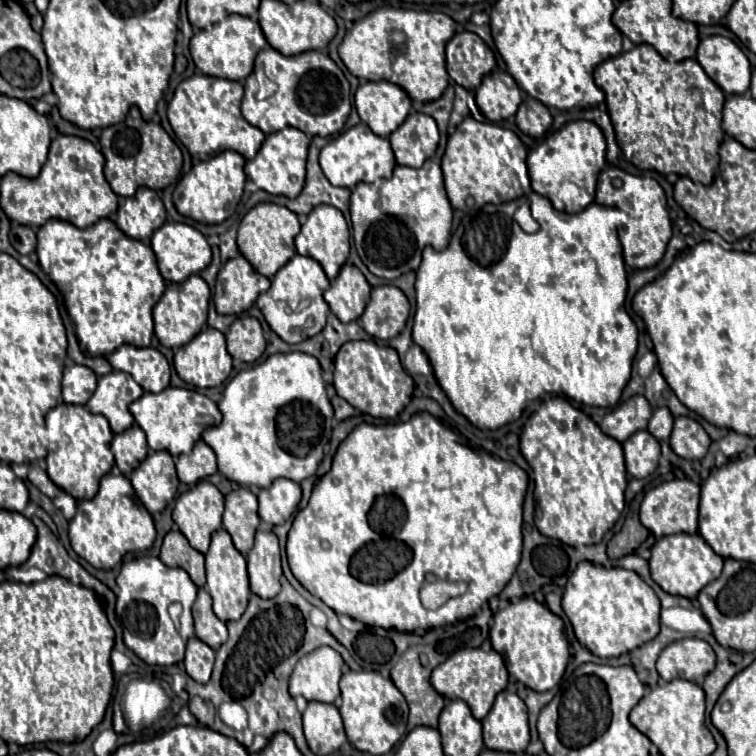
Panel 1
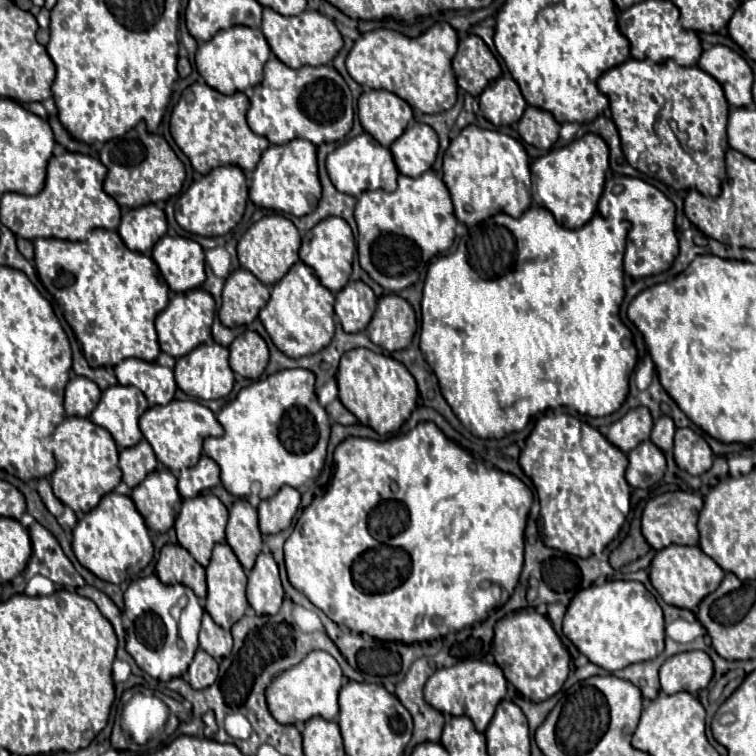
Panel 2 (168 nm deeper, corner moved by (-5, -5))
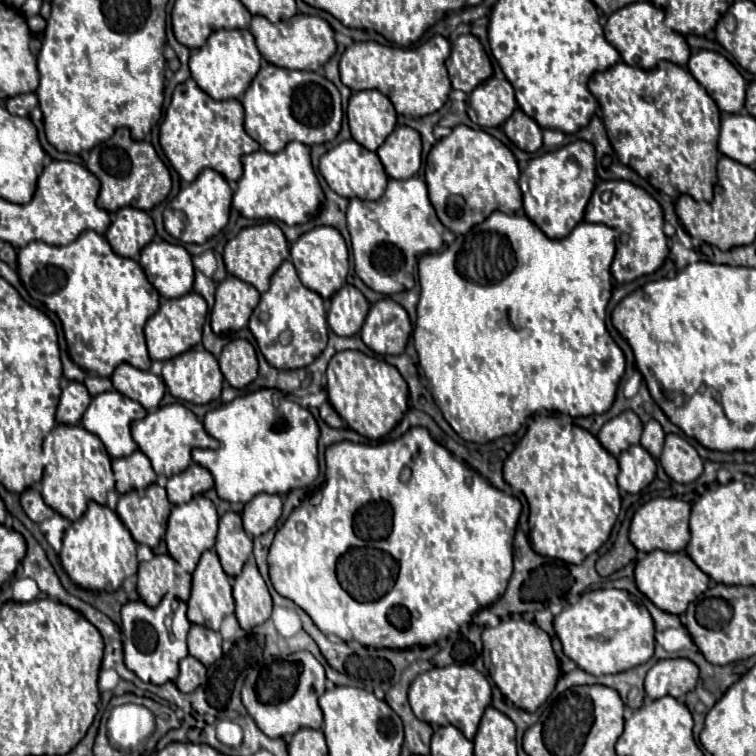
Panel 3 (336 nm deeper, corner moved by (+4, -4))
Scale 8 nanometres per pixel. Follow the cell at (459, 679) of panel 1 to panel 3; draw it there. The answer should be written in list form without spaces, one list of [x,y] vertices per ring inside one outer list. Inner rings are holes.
[[[452,664],[444,668],[432,668],[416,676],[416,680],[410,684],[408,702],[412,704],[412,712],[416,712],[418,720],[424,720],[428,724],[438,724],[438,726],[452,724],[460,728],[460,732],[468,740],[472,740],[486,706],[490,706],[490,684],[470,664],[464,664],[464,666]]]

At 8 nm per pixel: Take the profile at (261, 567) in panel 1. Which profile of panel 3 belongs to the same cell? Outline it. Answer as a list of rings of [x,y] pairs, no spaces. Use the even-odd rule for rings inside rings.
[[[246,564],[242,574],[232,580],[236,602],[236,618],[244,630],[252,630],[266,622],[272,614],[272,598],[254,564]]]

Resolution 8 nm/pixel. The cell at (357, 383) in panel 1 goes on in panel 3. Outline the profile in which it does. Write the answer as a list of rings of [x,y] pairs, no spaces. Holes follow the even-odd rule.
[[[342,350],[332,356],[326,370],[328,400],[340,418],[368,440],[386,436],[404,416],[408,408],[408,386],[400,372],[384,360],[366,356],[358,350]]]

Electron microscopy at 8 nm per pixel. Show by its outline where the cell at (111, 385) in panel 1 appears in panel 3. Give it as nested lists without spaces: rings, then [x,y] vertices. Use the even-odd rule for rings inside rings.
[[[112,390],[112,392],[104,392],[104,394],[98,394],[96,398],[92,398],[88,410],[84,412],[82,426],[104,442],[104,446],[112,458],[120,458],[120,456],[130,456],[136,450],[136,442],[130,436],[130,426],[134,420],[142,420],[144,416],[146,416],[146,410],[138,402]]]

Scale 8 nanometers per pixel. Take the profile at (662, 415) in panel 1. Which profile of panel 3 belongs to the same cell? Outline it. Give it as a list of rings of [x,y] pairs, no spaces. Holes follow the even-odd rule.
[[[650,420],[648,424],[644,424],[644,432],[640,438],[640,446],[650,452],[654,458],[660,458],[662,454],[662,446],[664,446],[664,430],[656,420]]]

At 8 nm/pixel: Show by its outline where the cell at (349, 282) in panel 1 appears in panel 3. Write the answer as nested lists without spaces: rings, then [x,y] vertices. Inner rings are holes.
[[[346,284],[340,292],[332,296],[328,326],[338,336],[354,336],[360,332],[368,310],[370,302],[364,298],[364,294],[358,288]]]

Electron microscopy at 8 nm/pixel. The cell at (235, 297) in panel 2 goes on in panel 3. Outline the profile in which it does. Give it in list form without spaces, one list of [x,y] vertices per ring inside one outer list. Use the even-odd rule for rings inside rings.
[[[234,276],[222,280],[216,288],[216,304],[210,312],[212,332],[218,336],[246,328],[252,310],[258,306],[260,292]]]

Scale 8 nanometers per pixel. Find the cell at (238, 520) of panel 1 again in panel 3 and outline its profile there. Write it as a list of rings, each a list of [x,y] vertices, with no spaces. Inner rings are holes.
[[[228,512],[220,518],[220,530],[216,536],[216,554],[224,572],[236,578],[242,572],[244,562],[252,554],[252,538],[242,528],[242,518],[236,512]]]

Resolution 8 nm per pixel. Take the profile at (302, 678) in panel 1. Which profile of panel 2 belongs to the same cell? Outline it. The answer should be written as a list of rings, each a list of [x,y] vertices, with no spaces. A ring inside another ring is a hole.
[[[311,651],[299,665],[283,671],[273,679],[273,683],[267,689],[267,705],[271,715],[279,723],[297,723],[307,721],[315,715],[321,715],[323,719],[335,719],[339,713],[339,689],[341,689],[341,667],[325,651]]]

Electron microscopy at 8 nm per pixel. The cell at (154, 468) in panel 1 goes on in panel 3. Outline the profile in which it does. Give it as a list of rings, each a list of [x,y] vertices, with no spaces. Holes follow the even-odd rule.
[[[152,484],[142,492],[128,492],[120,496],[116,514],[130,530],[136,544],[156,548],[166,532],[166,520],[170,514],[166,490],[158,484]]]

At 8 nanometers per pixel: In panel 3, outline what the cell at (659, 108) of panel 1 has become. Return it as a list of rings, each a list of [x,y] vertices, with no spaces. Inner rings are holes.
[[[618,62],[604,72],[596,72],[588,82],[590,92],[596,96],[608,140],[618,154],[620,162],[634,172],[638,172],[656,190],[678,198],[682,194],[692,196],[696,202],[710,202],[712,188],[716,182],[716,162],[718,162],[718,130],[720,130],[720,110],[708,92],[698,84],[698,80],[682,66],[672,62],[660,62],[652,70],[642,70]]]

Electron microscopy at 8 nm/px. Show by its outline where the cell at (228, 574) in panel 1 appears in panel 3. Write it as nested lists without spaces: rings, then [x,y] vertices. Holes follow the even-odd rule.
[[[208,550],[192,572],[192,592],[186,616],[192,624],[218,630],[222,618],[228,614],[234,614],[232,584],[220,566],[218,554]]]

